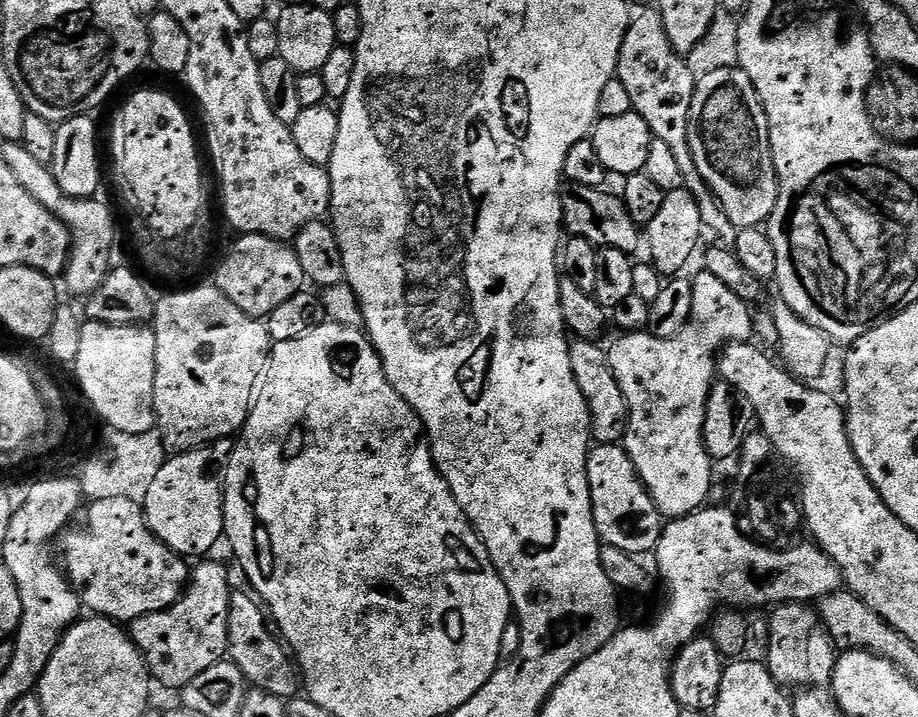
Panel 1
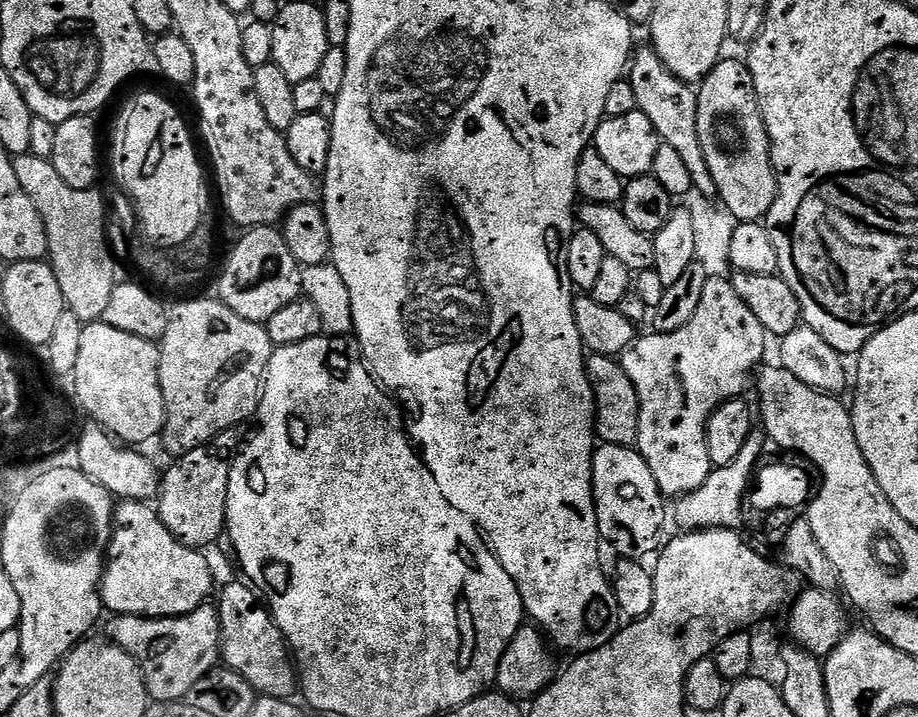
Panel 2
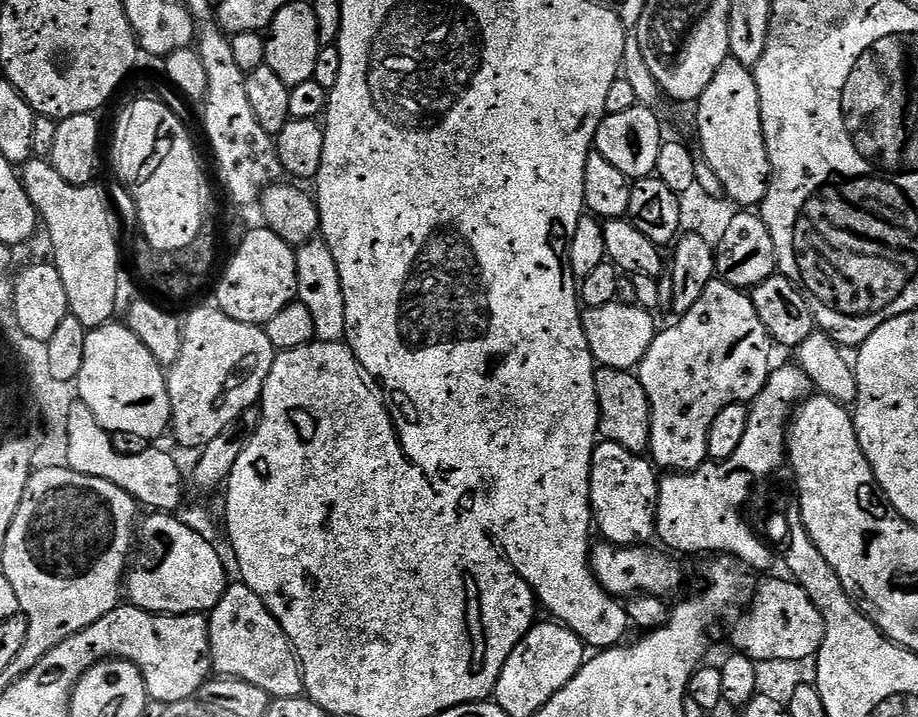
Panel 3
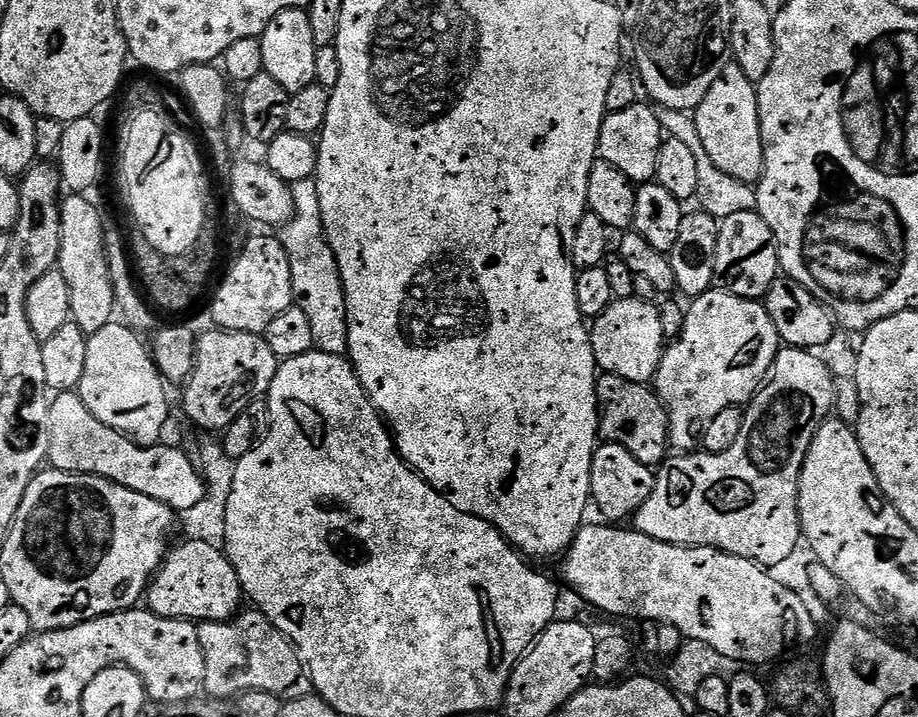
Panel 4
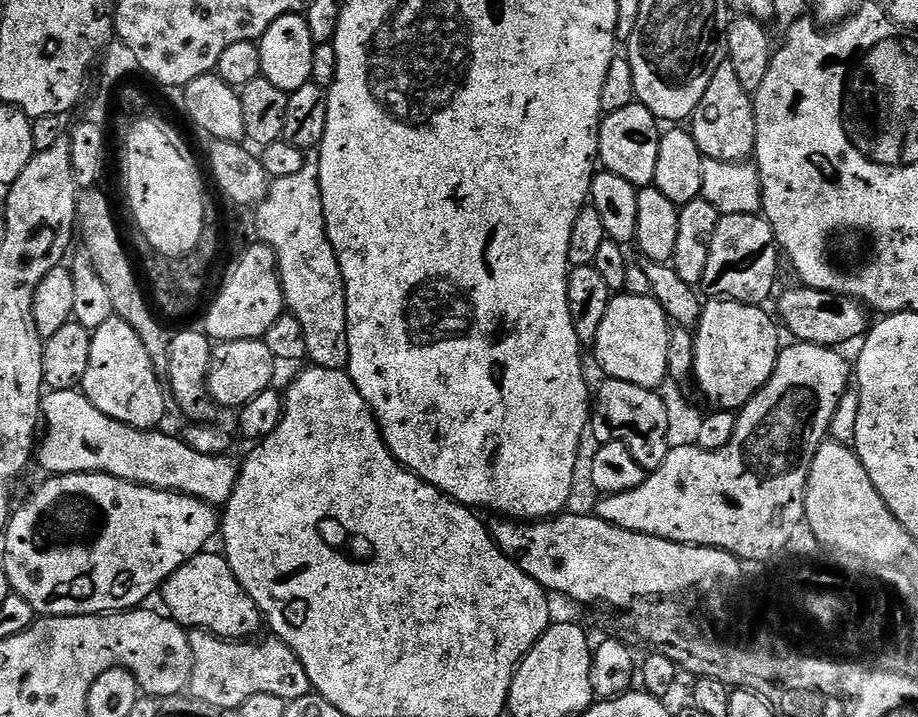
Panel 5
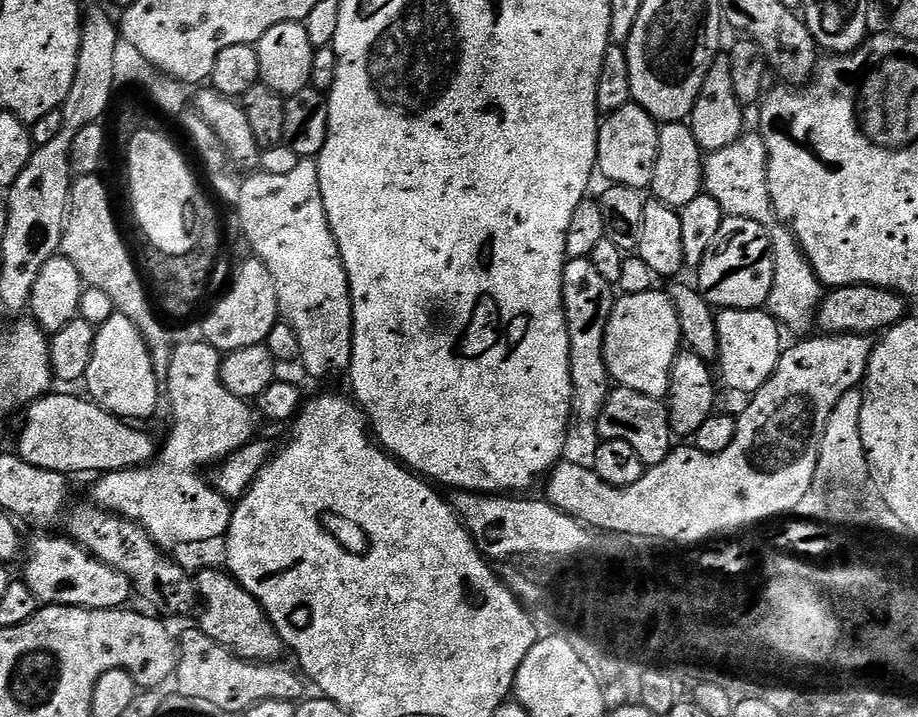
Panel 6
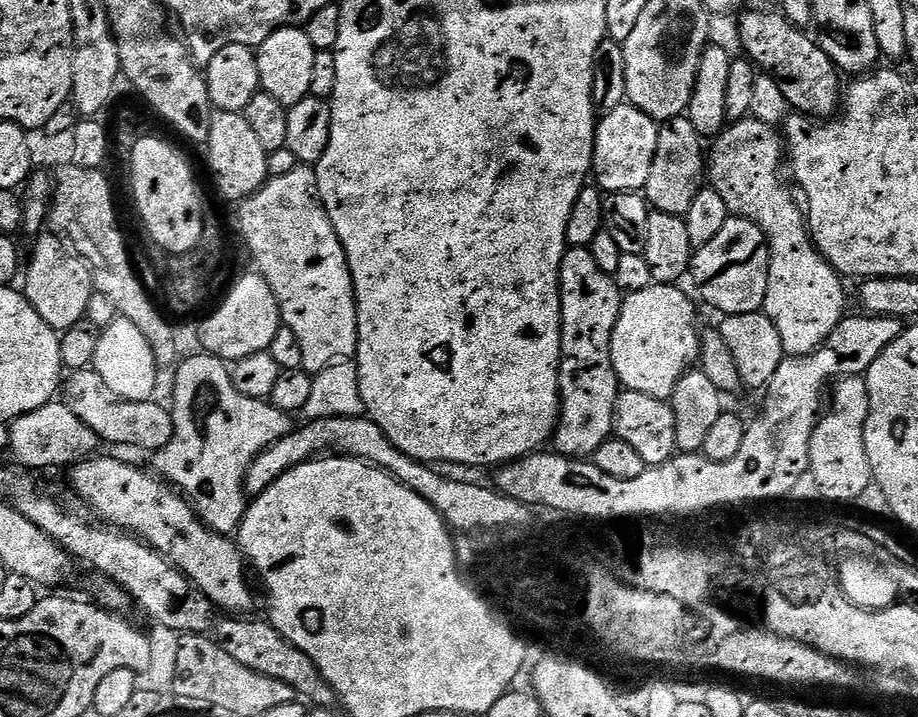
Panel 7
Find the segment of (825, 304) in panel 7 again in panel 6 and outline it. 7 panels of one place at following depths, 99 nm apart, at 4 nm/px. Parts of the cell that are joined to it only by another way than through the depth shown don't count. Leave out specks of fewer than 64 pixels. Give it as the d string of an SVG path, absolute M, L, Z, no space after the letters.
M715 152L707 153L704 158L704 192L722 206L725 216L750 218L767 226L774 254L774 286L768 295L767 307L785 329L797 328L804 332L811 324L813 327L822 304L822 285L792 229L777 222L768 189L768 156L717 156Z

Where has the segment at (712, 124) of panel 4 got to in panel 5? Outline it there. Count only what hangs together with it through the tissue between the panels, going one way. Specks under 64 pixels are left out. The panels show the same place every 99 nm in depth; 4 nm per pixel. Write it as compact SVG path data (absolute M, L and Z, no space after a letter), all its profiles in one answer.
M725 62L718 66L718 70L714 70L714 78L710 78L710 86L706 86L702 102L698 102L690 117L692 137L694 142L698 142L698 150L705 158L722 162L744 162L755 153L753 103L753 97L742 90L742 82L738 82L738 73L734 71L732 64Z

